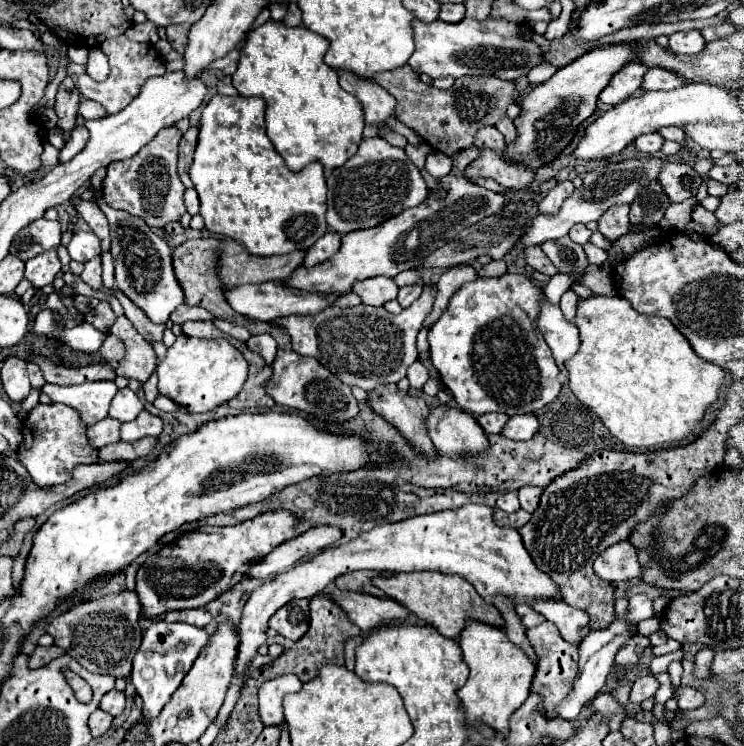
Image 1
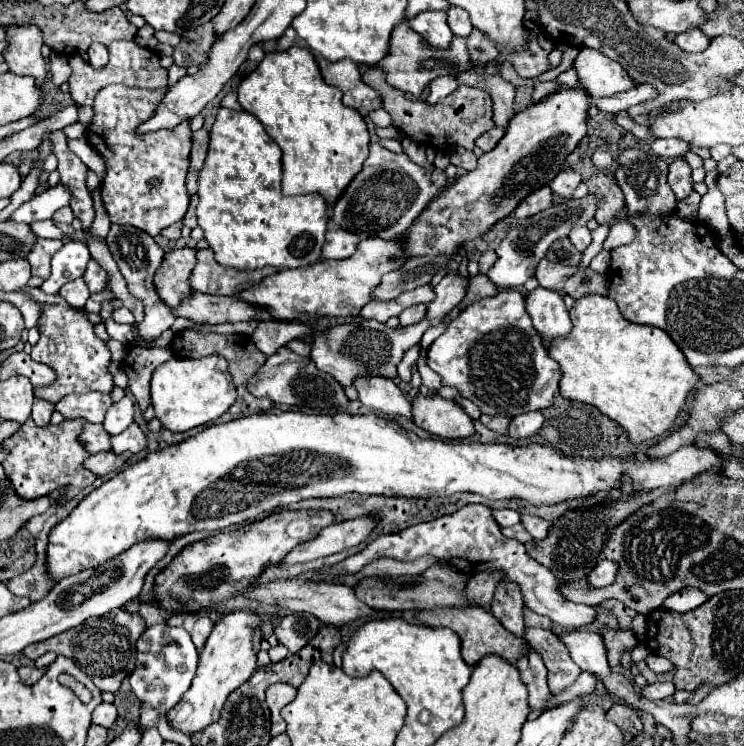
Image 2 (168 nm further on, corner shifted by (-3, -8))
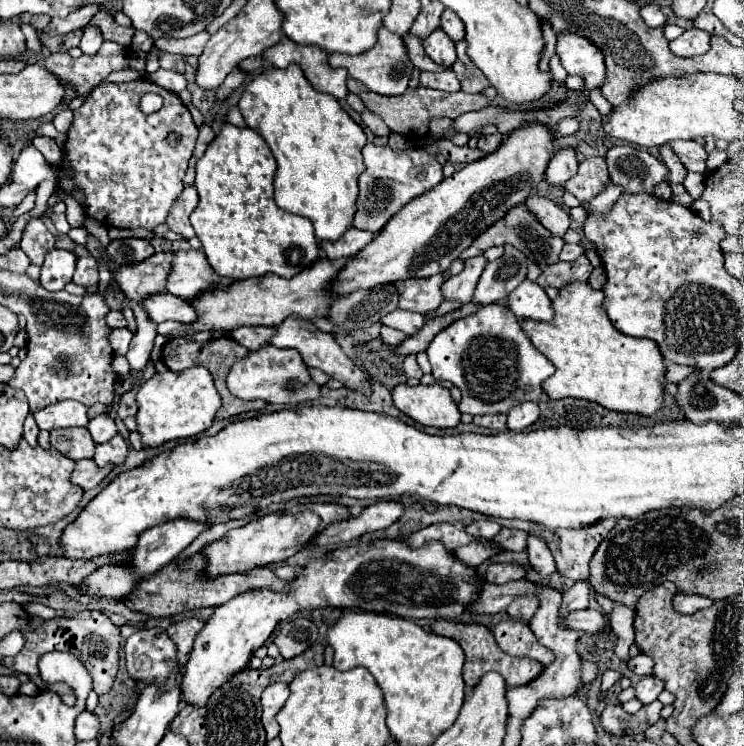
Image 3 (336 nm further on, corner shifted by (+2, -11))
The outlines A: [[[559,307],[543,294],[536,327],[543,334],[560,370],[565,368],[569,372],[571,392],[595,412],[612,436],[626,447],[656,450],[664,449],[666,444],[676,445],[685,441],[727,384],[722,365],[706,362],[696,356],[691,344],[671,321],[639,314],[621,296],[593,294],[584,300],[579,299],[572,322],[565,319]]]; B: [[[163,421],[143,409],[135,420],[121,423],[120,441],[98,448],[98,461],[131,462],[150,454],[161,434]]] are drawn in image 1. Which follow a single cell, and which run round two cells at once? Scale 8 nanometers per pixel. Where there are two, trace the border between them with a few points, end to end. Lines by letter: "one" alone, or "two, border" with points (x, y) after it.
A: two, border (574, 321), (579, 333), (579, 344), (576, 351), (564, 363), (565, 367)
B: two, border (156, 438), (154, 436), (145, 436), (131, 442), (120, 441)

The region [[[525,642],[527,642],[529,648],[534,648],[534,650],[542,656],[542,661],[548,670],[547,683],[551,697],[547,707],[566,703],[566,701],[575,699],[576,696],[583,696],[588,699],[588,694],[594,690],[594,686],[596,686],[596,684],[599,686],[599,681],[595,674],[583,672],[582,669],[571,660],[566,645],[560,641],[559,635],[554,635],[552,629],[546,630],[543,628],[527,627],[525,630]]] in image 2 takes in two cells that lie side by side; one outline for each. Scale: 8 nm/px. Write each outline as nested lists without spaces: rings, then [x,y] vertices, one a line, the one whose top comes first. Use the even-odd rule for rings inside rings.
[[[527,627],[525,642],[529,648],[534,648],[542,656],[542,661],[548,670],[547,683],[551,695],[557,695],[567,690],[583,672],[571,660],[566,645],[560,641],[559,635],[554,635],[552,629]]]
[[[582,672],[574,684],[570,685],[567,690],[557,695],[551,695],[547,707],[566,703],[566,701],[575,699],[576,696],[583,696],[588,699],[588,694],[594,690],[596,684],[599,686],[599,681],[595,674],[591,674],[591,672]]]

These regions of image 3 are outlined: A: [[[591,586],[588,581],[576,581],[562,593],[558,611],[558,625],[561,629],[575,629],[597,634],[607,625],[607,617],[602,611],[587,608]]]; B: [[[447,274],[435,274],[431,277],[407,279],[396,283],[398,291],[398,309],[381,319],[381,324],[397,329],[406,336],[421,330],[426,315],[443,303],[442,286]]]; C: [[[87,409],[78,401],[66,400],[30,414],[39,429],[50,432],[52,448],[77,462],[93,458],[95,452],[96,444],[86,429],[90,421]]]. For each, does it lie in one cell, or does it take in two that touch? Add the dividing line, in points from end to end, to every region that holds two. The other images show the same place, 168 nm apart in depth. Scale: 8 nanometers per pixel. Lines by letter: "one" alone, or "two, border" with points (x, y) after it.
A: two, border (586, 607), (572, 610), (563, 619), (567, 627)
B: two, border (398, 308), (420, 312), (425, 316)
C: two, border (85, 428), (83, 426), (68, 426), (53, 428), (49, 431)

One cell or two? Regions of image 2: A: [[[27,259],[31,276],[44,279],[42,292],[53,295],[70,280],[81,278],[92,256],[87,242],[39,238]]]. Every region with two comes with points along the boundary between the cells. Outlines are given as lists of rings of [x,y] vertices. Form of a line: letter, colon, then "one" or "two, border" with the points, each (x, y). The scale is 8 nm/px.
A: two, border (65, 241), (51, 257), (50, 274), (44, 280)

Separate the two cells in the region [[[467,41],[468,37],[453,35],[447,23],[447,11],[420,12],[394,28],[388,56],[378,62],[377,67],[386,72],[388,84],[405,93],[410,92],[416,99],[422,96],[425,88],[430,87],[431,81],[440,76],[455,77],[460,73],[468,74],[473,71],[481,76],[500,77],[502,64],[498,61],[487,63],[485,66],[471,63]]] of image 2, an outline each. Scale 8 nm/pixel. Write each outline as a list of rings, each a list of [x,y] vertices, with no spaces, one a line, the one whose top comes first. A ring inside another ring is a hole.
[[[447,11],[420,12],[410,17],[407,24],[434,48],[447,48],[452,41],[453,33],[447,23]]]
[[[402,21],[392,32],[388,56],[378,62],[377,67],[386,72],[388,84],[403,90],[405,93],[410,92],[416,99],[422,96],[425,88],[430,87],[431,81],[440,76],[455,77],[460,73],[468,74],[469,71],[473,71],[473,73],[481,76],[500,77],[502,64],[498,61],[487,63],[485,66],[471,63],[471,54],[467,51],[467,41],[468,37],[453,35],[447,48],[434,48],[434,46],[424,41],[421,34],[415,32],[413,28],[409,28],[407,22]]]

